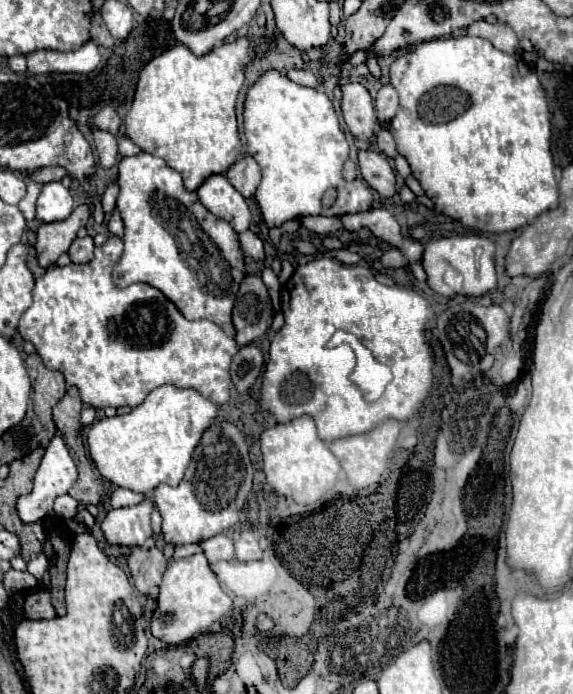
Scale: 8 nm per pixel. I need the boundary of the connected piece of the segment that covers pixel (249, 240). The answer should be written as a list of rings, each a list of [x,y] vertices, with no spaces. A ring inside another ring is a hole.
[[[249,230],[243,232],[239,236],[239,240],[241,240],[241,248],[247,256],[251,256],[255,260],[263,260],[263,242],[253,232],[249,232]]]

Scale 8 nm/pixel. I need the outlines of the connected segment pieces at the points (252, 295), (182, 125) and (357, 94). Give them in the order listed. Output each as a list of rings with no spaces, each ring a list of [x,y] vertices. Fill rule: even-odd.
[[[245,276],[233,308],[235,342],[239,346],[257,342],[269,330],[271,320],[273,308],[265,284],[259,276]]]
[[[245,36],[215,46],[203,56],[195,56],[185,44],[173,46],[139,72],[123,136],[129,136],[143,152],[163,158],[169,168],[181,174],[187,190],[199,188],[207,172],[225,172],[243,156],[235,106],[249,64],[251,40]]]
[[[345,84],[341,86],[341,92],[341,114],[349,132],[357,140],[369,140],[377,122],[369,92],[361,84]]]

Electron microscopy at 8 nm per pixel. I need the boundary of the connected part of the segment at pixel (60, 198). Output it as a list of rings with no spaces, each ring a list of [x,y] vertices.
[[[61,182],[43,184],[41,196],[37,200],[37,220],[59,222],[73,212],[73,198]]]

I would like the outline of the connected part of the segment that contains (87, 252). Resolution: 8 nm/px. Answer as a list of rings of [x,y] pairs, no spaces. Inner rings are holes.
[[[85,236],[85,238],[77,238],[71,248],[69,248],[69,258],[75,264],[87,264],[93,260],[93,238]]]

